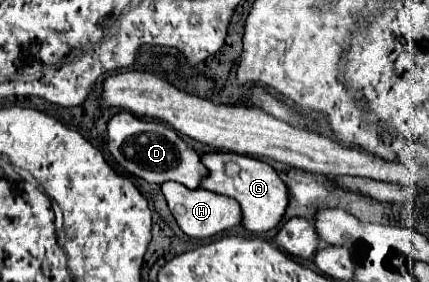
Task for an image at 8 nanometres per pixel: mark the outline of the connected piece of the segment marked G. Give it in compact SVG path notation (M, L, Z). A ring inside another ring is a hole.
M211 151L201 155L201 163L207 167L207 175L201 179L201 187L219 195L227 195L235 199L241 207L241 225L253 233L269 231L279 225L285 207L287 207L287 187L279 179L279 175L273 171L271 165L253 159L249 155L237 155L237 153L223 153L223 151ZM225 161L235 161L241 171L237 177L227 177L223 171Z

